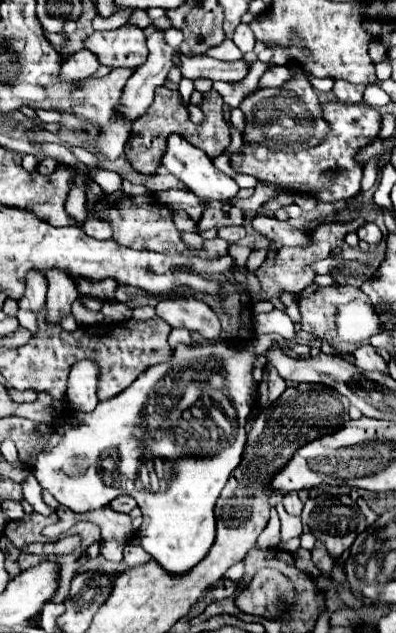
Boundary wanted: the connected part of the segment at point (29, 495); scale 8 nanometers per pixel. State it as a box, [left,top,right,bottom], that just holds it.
[21,471,55,516]

